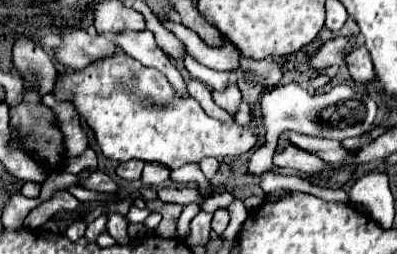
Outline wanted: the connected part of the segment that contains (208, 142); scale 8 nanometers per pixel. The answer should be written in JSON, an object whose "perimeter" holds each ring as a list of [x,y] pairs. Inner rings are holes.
{"perimeter":[[[118,53],[114,57],[102,59],[90,65],[86,71],[60,71],[56,79],[54,93],[60,101],[70,99],[80,113],[80,117],[94,129],[96,141],[102,153],[114,161],[156,161],[166,165],[168,169],[178,169],[186,163],[198,163],[202,157],[238,157],[256,145],[256,129],[254,127],[240,127],[240,125],[226,125],[214,117],[208,117],[204,109],[192,97],[178,97],[174,95],[168,79],[152,67],[144,67],[136,59],[126,53]]]}

